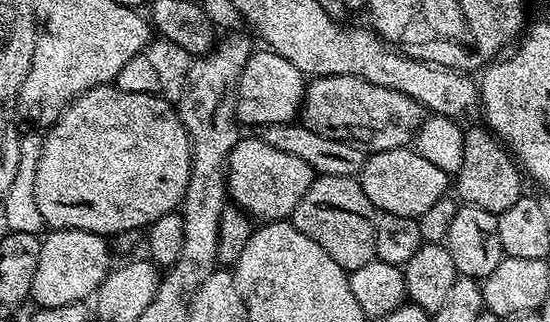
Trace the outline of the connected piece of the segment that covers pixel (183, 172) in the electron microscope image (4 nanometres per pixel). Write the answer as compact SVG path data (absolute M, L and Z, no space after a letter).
M113 84L94 86L89 92L80 95L77 100L71 102L70 106L58 117L57 122L45 131L40 152L40 164L36 168L36 205L40 208L43 223L55 230L83 230L103 236L138 232L149 226L151 222L160 220L160 216L175 213L181 207L182 197L188 188L189 175L190 137L184 124L178 118L177 109L171 103L169 106L158 94L124 92Z

